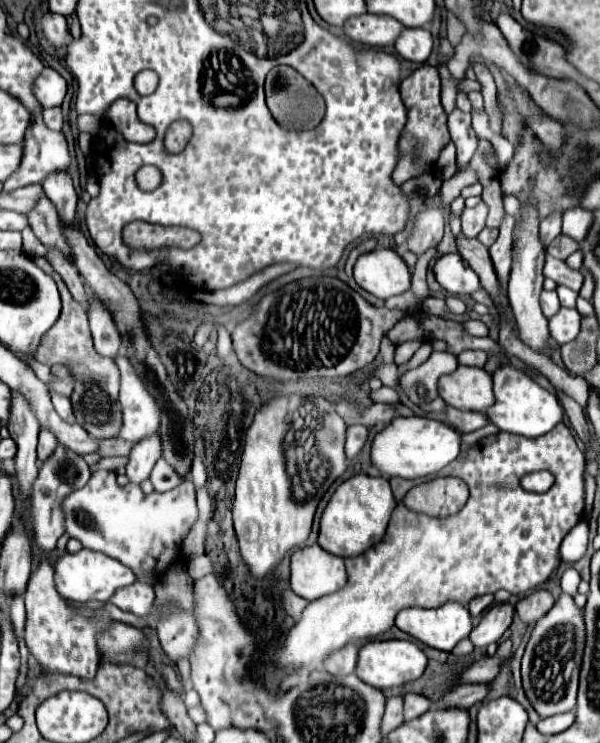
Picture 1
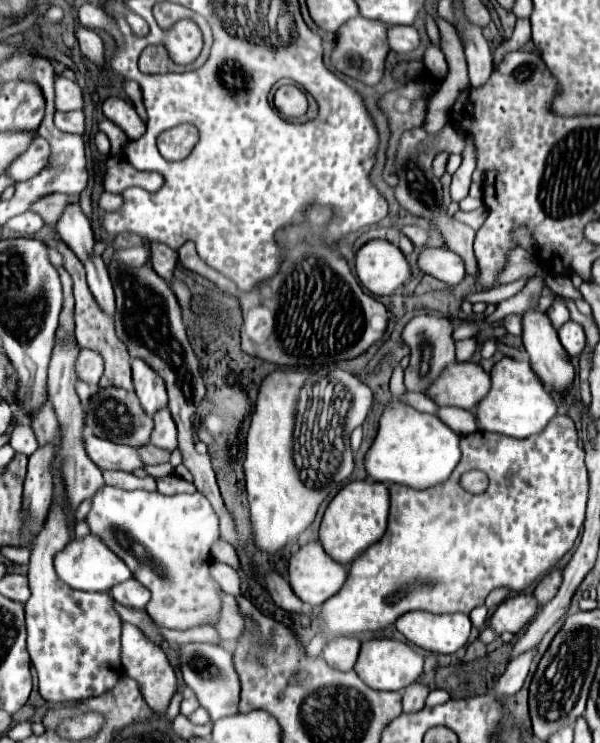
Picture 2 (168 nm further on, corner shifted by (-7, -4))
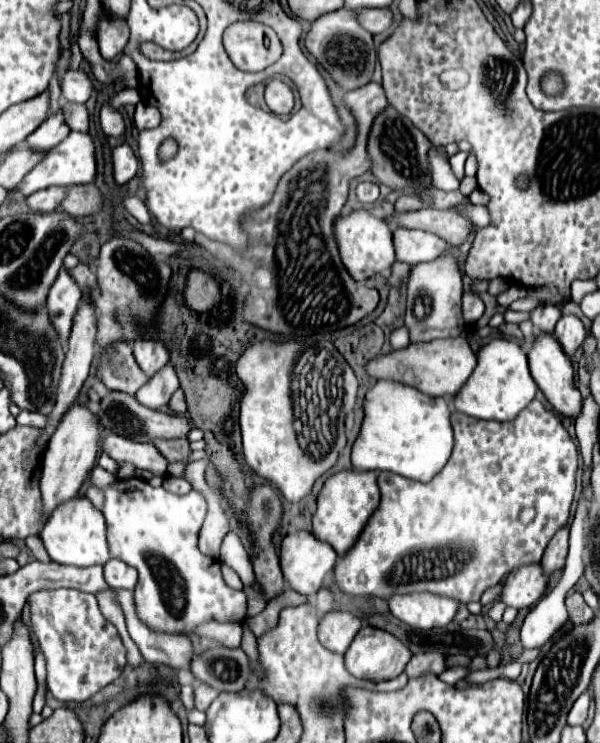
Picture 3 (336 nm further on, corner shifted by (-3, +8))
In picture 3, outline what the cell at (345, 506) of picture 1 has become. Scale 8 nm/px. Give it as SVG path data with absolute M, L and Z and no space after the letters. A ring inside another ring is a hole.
M345 470L333 474L321 488L317 496L317 510L313 514L313 534L317 540L327 542L333 546L337 556L345 556L347 550L355 544L359 538L359 532L363 532L367 520L371 518L371 512L379 506L379 486L375 472L357 472L357 470Z

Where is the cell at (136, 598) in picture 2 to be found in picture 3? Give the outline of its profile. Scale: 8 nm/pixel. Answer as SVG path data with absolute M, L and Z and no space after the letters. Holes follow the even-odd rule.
M109 560L103 566L103 576L111 588L125 588L133 590L137 584L137 570L121 560Z

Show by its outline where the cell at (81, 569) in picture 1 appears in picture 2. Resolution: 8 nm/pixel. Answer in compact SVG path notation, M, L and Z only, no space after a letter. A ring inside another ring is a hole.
M85 536L83 540L71 540L59 556L55 556L55 572L57 576L71 588L75 590L85 590L85 592L107 592L115 584L121 584L129 578L133 578L131 570L127 564L115 556L97 536Z

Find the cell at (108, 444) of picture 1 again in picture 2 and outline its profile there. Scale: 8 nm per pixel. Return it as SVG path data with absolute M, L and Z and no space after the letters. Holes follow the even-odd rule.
M145 444L143 448L137 448L137 454L145 464L161 464L169 460L169 452L159 452L159 448L151 448L151 444Z

